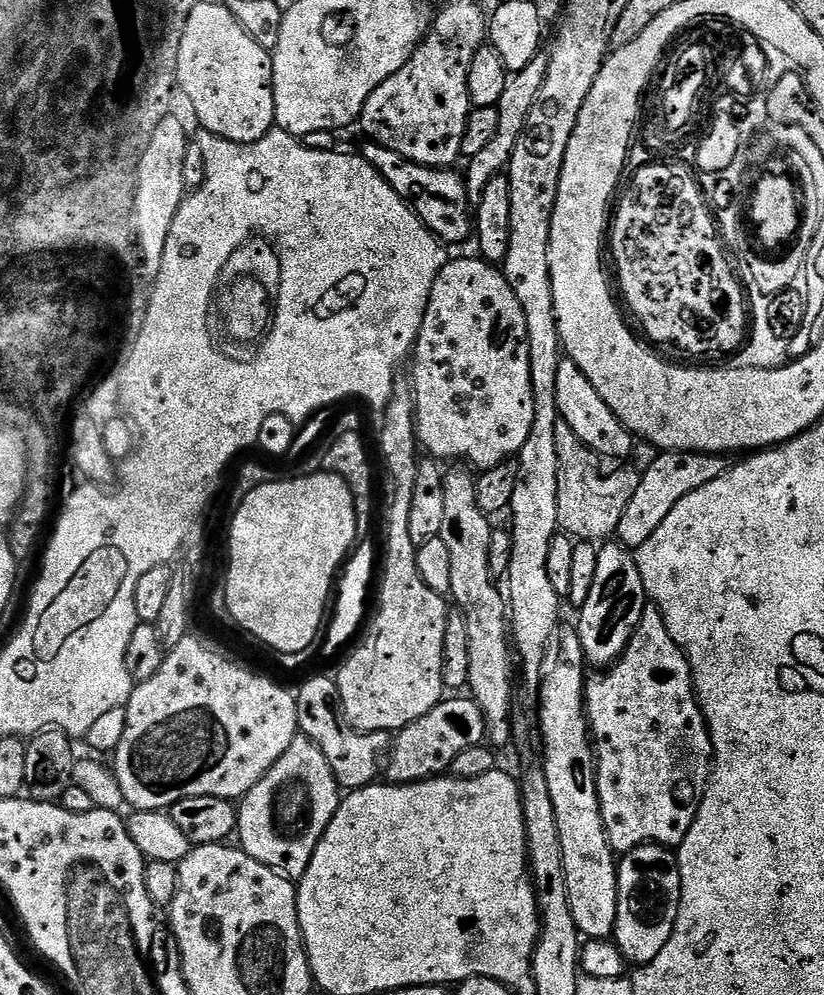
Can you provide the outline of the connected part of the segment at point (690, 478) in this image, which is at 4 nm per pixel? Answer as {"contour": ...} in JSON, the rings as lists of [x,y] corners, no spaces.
{"contour":[[[661,451],[655,459],[654,466],[646,473],[640,474],[638,490],[634,490],[634,498],[630,498],[630,506],[626,506],[626,514],[622,514],[622,522],[618,522],[615,539],[629,550],[635,550],[666,522],[666,514],[686,498],[686,494],[694,494],[698,486],[706,486],[714,482],[723,472],[728,471],[730,464],[723,455],[714,452],[665,452]]]}

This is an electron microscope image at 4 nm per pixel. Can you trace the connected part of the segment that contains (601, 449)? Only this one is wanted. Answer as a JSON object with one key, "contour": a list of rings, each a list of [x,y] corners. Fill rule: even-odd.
{"contour":[[[567,358],[561,359],[558,366],[556,408],[560,411],[560,419],[566,422],[566,426],[570,426],[570,430],[574,430],[574,434],[578,434],[582,443],[590,446],[590,450],[615,460],[627,461],[631,457],[634,445],[632,431],[616,417],[610,406],[606,406],[606,402],[602,402],[598,390],[594,390],[590,383],[590,378],[586,378],[576,363]]]}

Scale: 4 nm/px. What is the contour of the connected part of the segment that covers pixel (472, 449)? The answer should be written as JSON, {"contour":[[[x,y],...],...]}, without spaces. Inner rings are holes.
{"contour":[[[464,256],[461,260],[449,259],[444,269],[438,274],[438,278],[434,278],[434,286],[430,290],[430,302],[426,306],[424,321],[416,339],[414,359],[411,361],[413,364],[410,388],[416,398],[416,439],[422,445],[423,451],[425,448],[428,451],[425,453],[429,457],[440,462],[456,460],[452,462],[463,462],[473,469],[483,470],[509,463],[513,458],[519,457],[522,446],[526,446],[526,438],[530,438],[530,430],[534,426],[534,390],[530,382],[530,346],[528,345],[526,314],[522,314],[522,306],[514,290],[510,290],[510,282],[506,282],[503,271],[495,264],[473,256]]]}

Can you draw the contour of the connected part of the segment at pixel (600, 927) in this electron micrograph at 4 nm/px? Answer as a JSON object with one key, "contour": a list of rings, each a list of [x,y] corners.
{"contour":[[[561,627],[548,645],[544,659],[544,680],[538,693],[538,736],[544,739],[542,763],[546,782],[550,782],[550,802],[554,802],[554,814],[558,818],[558,838],[562,838],[562,866],[566,866],[574,926],[588,940],[607,940],[615,933],[618,918],[618,856],[612,851],[600,813],[596,749],[584,698],[584,668],[586,661],[579,631],[575,627]]]}

